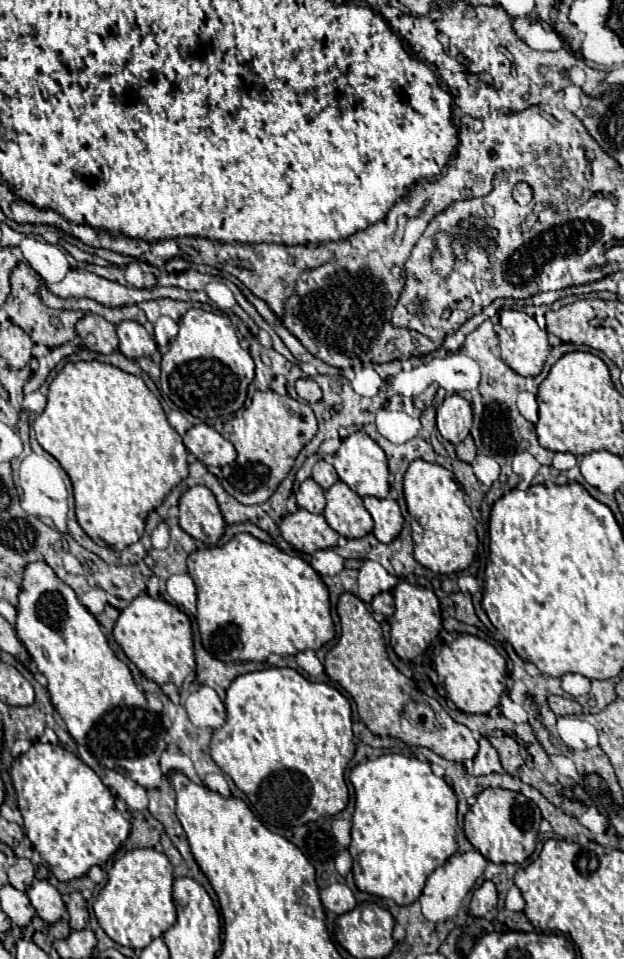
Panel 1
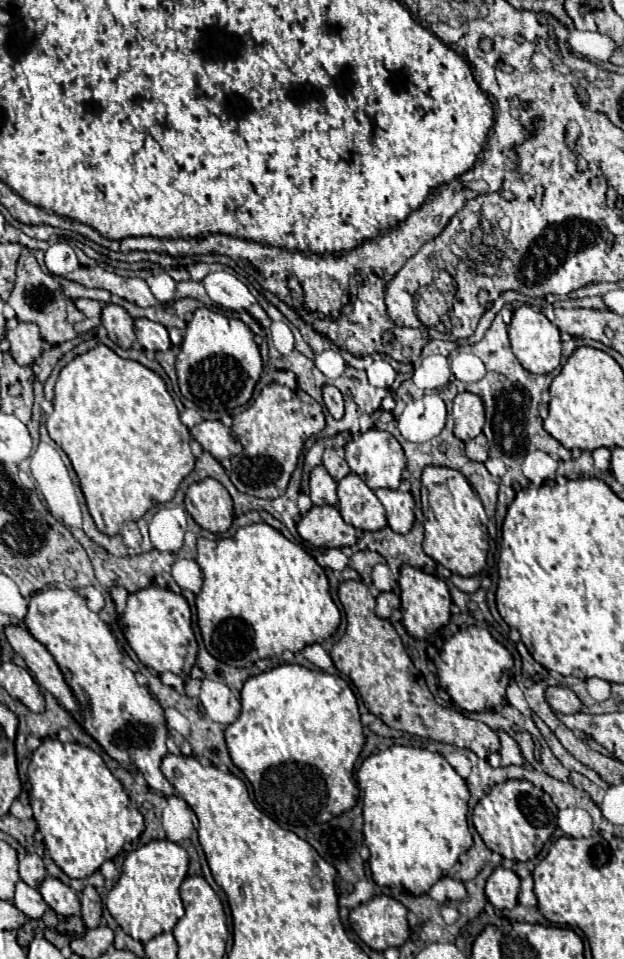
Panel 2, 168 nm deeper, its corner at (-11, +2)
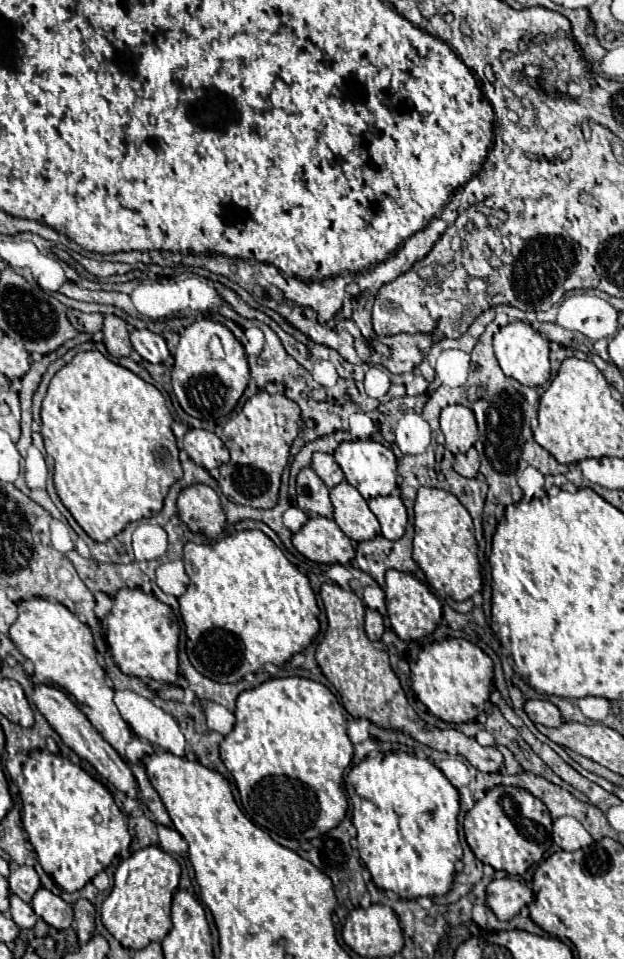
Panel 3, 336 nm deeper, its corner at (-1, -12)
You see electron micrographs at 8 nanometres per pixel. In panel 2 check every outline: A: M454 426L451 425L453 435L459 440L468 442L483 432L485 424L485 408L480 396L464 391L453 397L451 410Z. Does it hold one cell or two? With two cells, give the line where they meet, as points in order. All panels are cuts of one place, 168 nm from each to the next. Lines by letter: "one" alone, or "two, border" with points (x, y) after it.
A: one

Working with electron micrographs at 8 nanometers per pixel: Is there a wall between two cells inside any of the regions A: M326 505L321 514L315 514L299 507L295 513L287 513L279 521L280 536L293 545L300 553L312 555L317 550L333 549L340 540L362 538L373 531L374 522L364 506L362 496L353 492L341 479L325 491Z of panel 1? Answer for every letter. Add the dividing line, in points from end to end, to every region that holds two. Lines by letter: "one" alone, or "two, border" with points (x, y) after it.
A: two, border (322, 513), (326, 522), (341, 538)

